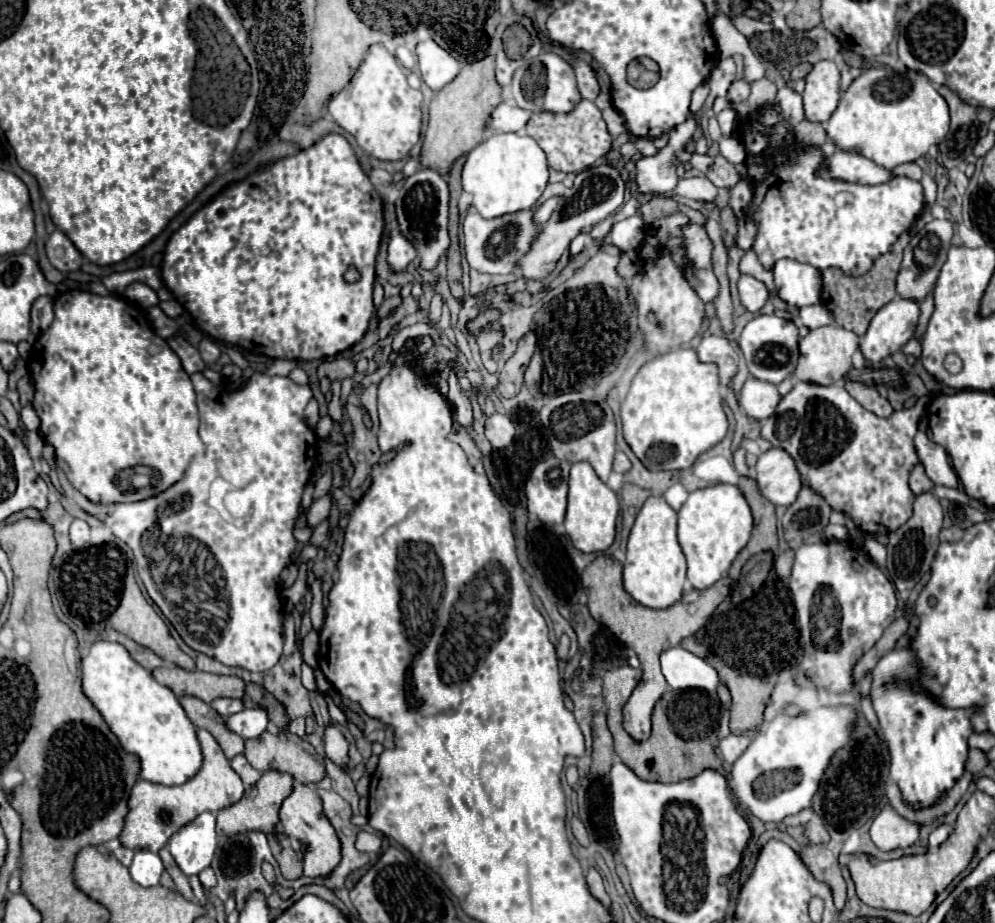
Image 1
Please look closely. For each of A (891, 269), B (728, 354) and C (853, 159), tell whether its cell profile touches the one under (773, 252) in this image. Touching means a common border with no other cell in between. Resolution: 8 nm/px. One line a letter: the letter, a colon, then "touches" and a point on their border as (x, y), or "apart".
A: touches (851, 276)
B: apart
C: touches (850, 181)

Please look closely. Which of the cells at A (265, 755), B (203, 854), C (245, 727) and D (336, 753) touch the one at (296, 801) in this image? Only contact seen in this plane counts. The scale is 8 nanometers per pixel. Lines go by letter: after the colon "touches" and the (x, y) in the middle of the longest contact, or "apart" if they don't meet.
A: touches (306, 783)
B: apart
C: apart
D: apart

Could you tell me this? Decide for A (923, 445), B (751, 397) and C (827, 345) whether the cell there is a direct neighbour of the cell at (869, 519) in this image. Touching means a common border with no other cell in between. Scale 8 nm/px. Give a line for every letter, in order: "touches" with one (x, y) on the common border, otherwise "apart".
A: touches (915, 445)
B: touches (773, 412)
C: touches (816, 384)

